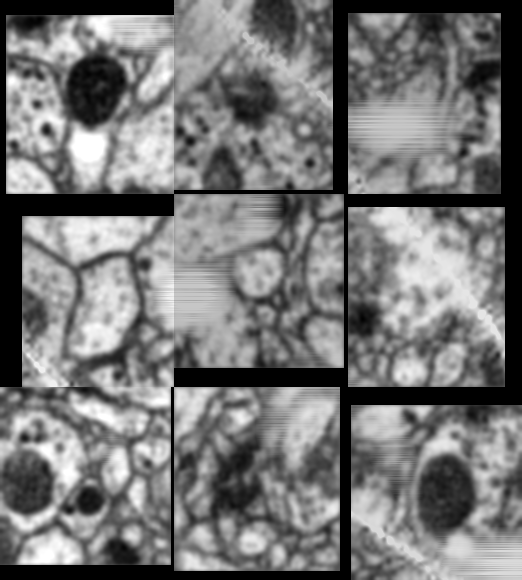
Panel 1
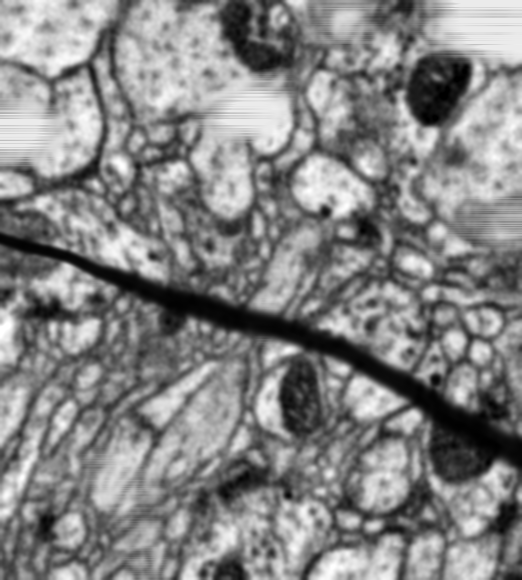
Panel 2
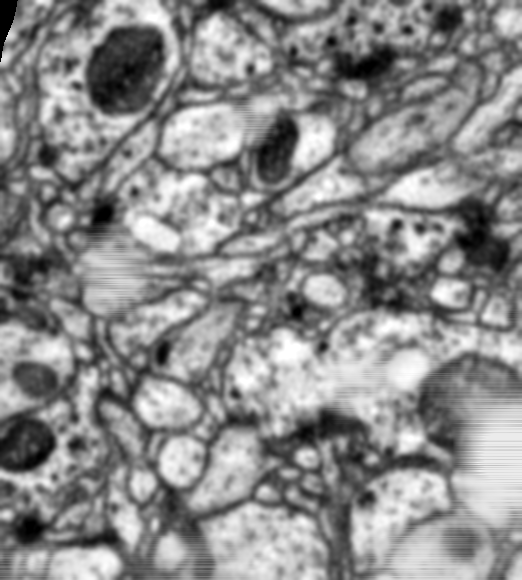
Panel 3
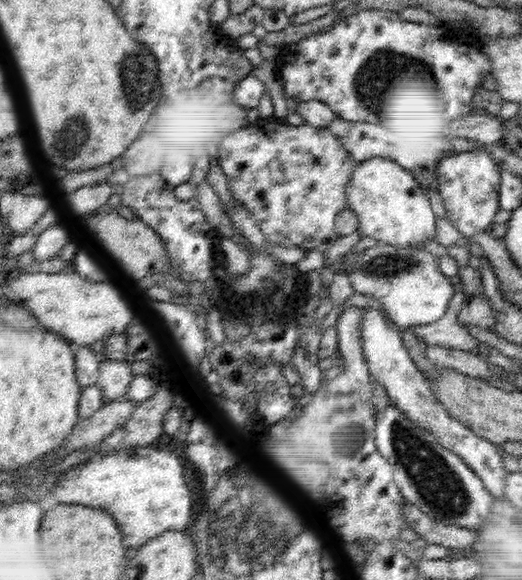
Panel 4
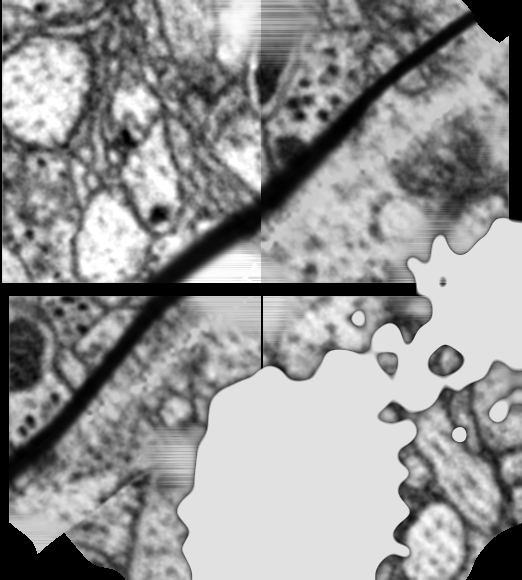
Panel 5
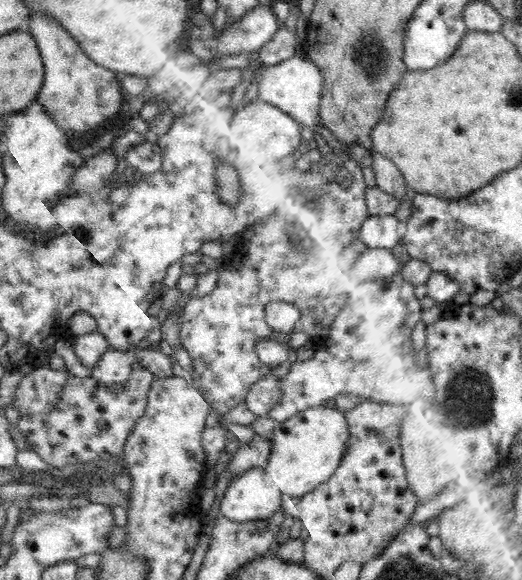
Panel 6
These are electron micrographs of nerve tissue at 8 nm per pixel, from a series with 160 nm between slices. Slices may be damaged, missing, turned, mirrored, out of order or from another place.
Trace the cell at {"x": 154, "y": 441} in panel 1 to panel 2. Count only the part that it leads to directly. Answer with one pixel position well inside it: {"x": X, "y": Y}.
{"x": 487, "y": 321}

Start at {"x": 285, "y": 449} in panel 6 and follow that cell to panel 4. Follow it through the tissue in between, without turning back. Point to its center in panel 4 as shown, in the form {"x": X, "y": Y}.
{"x": 391, "y": 206}

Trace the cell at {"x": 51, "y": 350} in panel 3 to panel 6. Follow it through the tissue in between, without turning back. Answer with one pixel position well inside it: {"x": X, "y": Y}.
{"x": 453, "y": 129}

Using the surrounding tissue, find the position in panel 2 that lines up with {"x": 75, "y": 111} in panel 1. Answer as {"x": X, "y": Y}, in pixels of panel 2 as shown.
{"x": 420, "y": 116}

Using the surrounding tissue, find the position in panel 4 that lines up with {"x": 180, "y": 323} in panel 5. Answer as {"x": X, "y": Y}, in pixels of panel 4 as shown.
{"x": 251, "y": 245}

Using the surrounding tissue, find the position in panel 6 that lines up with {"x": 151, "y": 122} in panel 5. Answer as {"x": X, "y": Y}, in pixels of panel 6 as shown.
{"x": 229, "y": 521}

